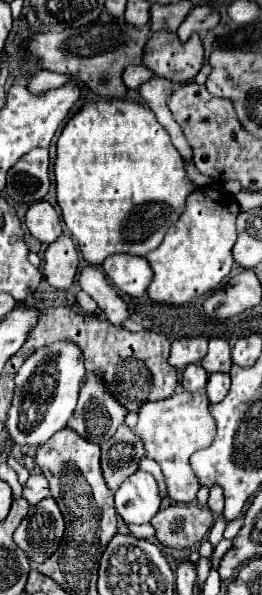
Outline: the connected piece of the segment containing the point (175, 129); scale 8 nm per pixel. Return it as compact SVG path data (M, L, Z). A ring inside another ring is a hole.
M151 78L147 80L141 88L139 88L139 96L143 100L143 104L147 108L151 108L157 116L157 120L163 124L163 128L171 134L171 140L175 144L175 148L179 150L179 154L185 158L185 162L191 162L193 158L193 152L191 152L191 146L189 142L185 140L185 134L183 130L179 128L179 124L173 120L171 112L167 110L167 96L171 94L171 82L169 80L163 80L163 78Z

